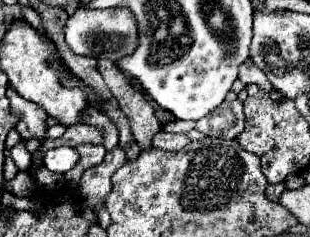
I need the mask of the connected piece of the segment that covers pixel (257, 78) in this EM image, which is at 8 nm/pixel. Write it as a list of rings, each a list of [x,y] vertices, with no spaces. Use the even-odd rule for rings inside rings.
[[[246,60],[244,62],[244,66],[240,66],[240,76],[238,76],[244,84],[256,84],[256,86],[260,86],[264,92],[268,92],[276,102],[284,102],[286,98],[280,94],[280,92],[276,92],[274,90],[274,86],[268,82],[268,78],[254,66],[254,62],[250,62],[250,60]]]

